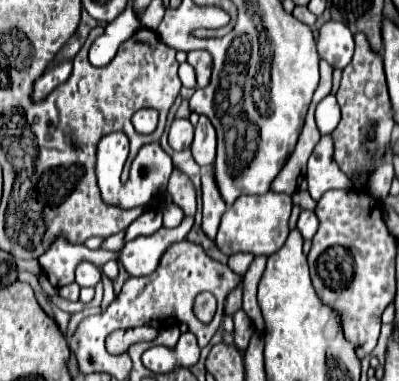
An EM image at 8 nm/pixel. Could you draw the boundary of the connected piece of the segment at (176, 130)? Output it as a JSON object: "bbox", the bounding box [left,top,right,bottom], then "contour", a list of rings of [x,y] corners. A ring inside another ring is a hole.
{"bbox":[169,119,193,151],"contour":[[[175,119],[169,131],[169,145],[175,151],[183,151],[189,149],[193,143],[193,125],[189,123],[189,119]]]}

